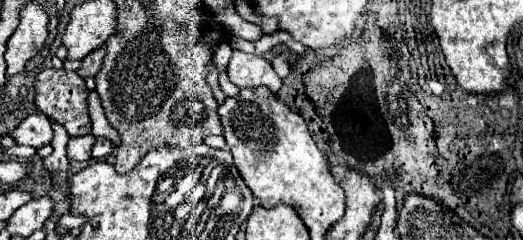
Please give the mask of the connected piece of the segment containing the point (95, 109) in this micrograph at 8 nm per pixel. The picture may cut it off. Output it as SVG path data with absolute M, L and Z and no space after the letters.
M93 91L93 93L89 93L89 95L91 95L91 97L89 97L89 115L91 115L91 121L93 121L93 135L95 135L95 137L105 137L105 139L109 139L115 147L119 147L119 145L121 145L121 137L119 137L119 133L109 125L107 117L105 117L101 105L99 105L101 101L99 101L97 91Z

